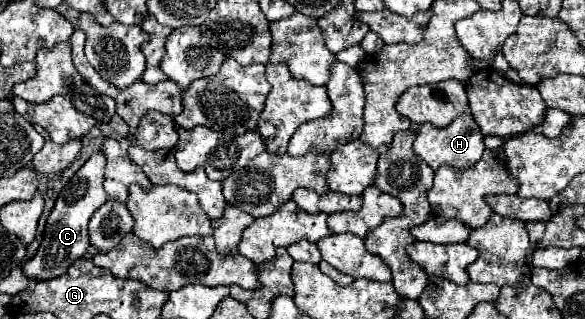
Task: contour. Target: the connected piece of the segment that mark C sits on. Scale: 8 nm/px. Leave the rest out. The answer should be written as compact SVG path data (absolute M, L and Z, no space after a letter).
M102 152L92 154L92 158L74 174L74 178L64 186L64 190L60 192L46 228L44 228L44 240L36 252L34 258L30 258L28 262L22 264L22 272L26 278L30 280L52 280L56 276L62 276L68 266L82 258L90 246L88 242L88 220L92 218L92 214L108 200L104 188L102 188L102 180L104 180L104 164L106 158Z

